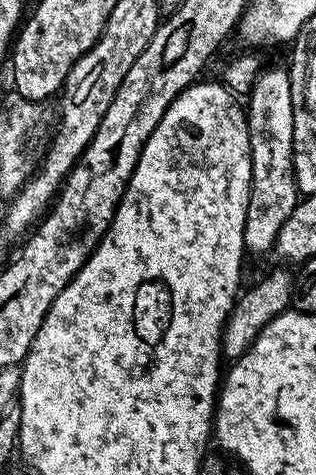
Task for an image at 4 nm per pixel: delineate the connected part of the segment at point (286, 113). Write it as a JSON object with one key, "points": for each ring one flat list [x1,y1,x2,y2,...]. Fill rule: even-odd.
{"points":[[282,65,262,69,246,97,246,117,252,153,252,187,246,212,244,248,249,255,264,254,275,247,282,224,290,220,298,201,296,177,292,167,294,152,294,108,292,81]]}

